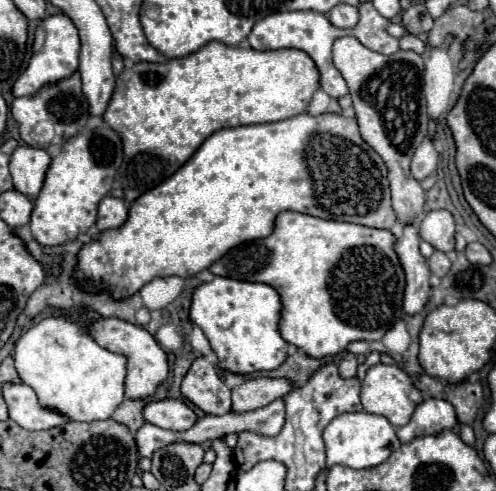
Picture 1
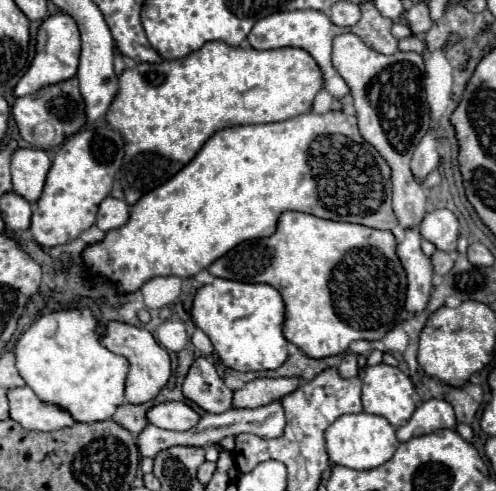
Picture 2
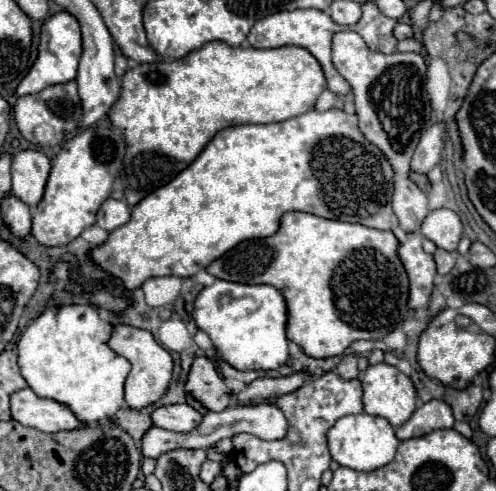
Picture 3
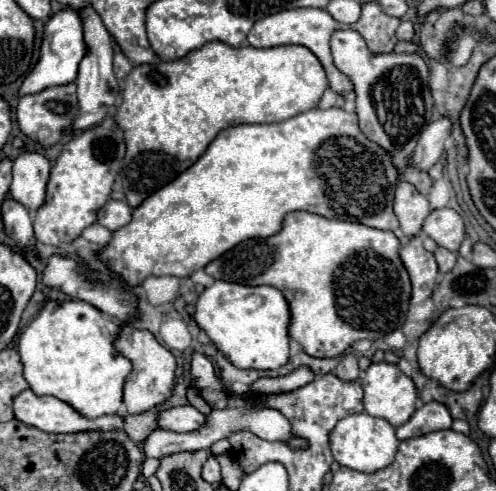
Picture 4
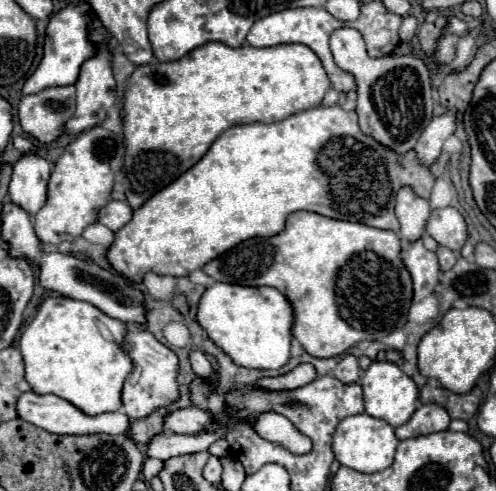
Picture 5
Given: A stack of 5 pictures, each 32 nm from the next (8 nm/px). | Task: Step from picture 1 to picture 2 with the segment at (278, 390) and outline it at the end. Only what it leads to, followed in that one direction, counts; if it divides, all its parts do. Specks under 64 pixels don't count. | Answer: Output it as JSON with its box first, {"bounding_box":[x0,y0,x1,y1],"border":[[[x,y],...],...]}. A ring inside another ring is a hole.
{"bounding_box":[234,378,300,408],"border":[[[256,378],[234,392],[236,408],[258,408],[280,400],[300,386],[300,378]]]}

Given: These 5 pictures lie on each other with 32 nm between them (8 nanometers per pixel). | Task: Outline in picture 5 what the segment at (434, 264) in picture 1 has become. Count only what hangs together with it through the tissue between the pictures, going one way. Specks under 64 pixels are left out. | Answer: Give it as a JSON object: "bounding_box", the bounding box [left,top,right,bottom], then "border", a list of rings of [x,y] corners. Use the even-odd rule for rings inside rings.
{"bounding_box":[436,246,456,270],"border":[[[440,246],[440,248],[436,250],[436,256],[438,256],[438,262],[440,262],[440,268],[442,268],[442,270],[450,270],[450,268],[456,264],[456,254],[454,254],[450,248]]]}

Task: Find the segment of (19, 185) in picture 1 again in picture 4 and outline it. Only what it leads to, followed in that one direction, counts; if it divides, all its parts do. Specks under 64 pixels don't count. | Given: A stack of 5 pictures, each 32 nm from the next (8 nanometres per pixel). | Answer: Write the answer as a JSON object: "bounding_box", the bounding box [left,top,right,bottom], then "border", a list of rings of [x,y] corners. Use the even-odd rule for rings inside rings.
{"bounding_box":[10,152,50,212],"border":[[[22,152],[14,160],[10,196],[30,212],[36,212],[46,198],[50,162],[38,152]]]}

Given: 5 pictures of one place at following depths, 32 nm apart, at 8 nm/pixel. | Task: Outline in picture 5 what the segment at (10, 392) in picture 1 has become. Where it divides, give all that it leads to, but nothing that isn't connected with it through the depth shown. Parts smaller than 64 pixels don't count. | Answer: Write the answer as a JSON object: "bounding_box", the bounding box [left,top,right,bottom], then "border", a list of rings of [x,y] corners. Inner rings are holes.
{"bounding_box":[18,392,130,436],"border":[[[26,392],[20,396],[18,400],[18,416],[38,428],[44,428],[52,434],[80,434],[80,436],[86,436],[86,434],[122,434],[122,436],[128,436],[128,430],[130,430],[130,420],[124,412],[116,410],[116,412],[104,412],[104,414],[98,414],[98,416],[88,416],[84,412],[80,412],[74,404],[70,404],[68,400],[64,398],[58,398],[54,394],[36,394],[36,392]]]}

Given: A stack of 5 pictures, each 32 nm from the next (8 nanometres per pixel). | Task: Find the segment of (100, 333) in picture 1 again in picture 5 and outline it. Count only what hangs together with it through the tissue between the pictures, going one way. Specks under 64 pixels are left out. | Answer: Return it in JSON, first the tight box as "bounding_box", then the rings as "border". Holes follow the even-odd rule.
{"bounding_box":[122,330,180,420],"border":[[[130,330],[124,338],[124,348],[134,360],[134,370],[130,372],[122,388],[122,404],[128,418],[140,420],[150,416],[154,410],[176,402],[180,396],[176,352],[166,344],[162,344],[160,340],[156,340],[148,330]]]}

